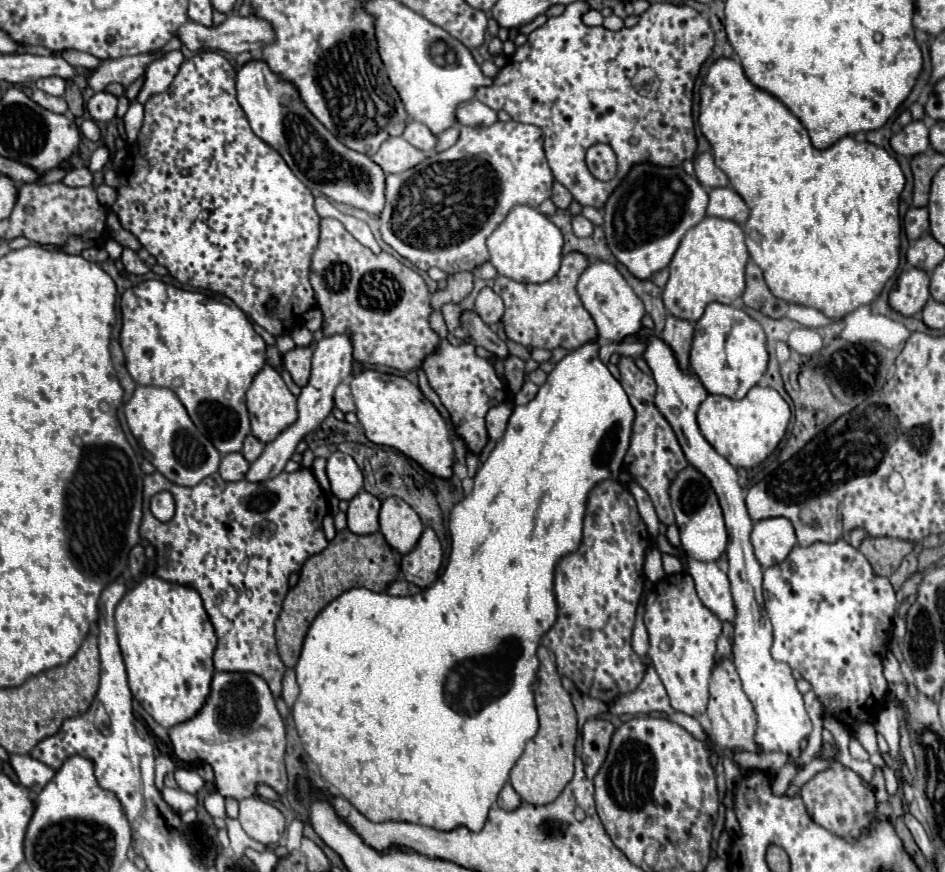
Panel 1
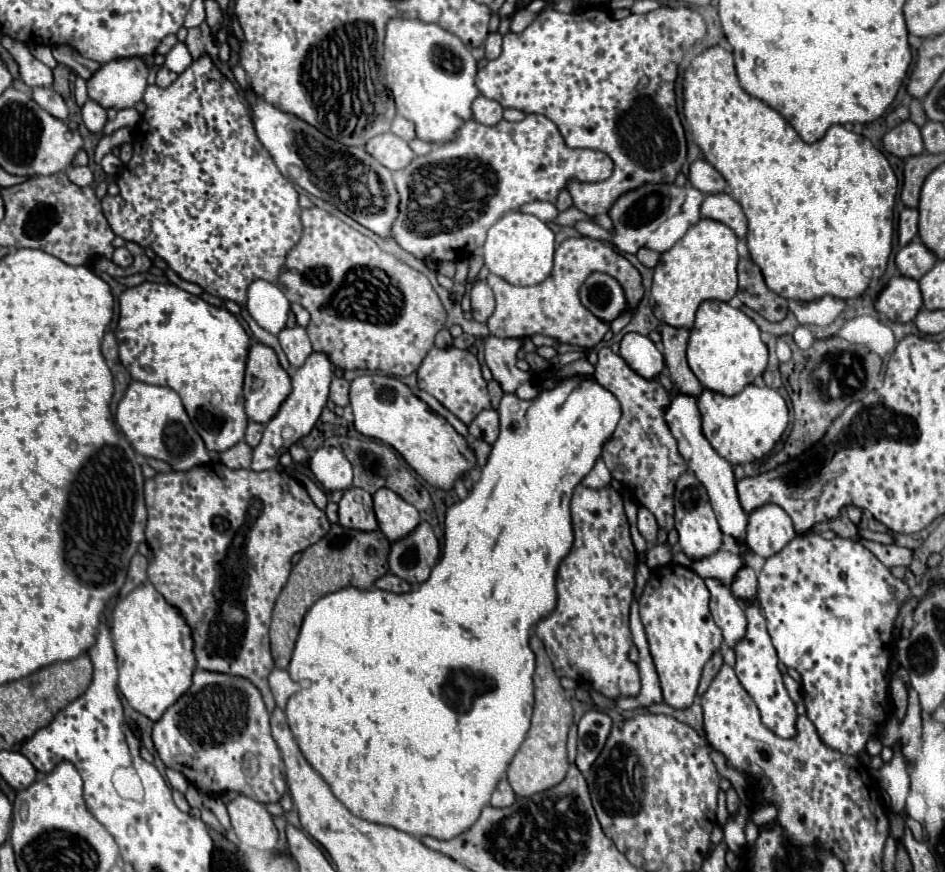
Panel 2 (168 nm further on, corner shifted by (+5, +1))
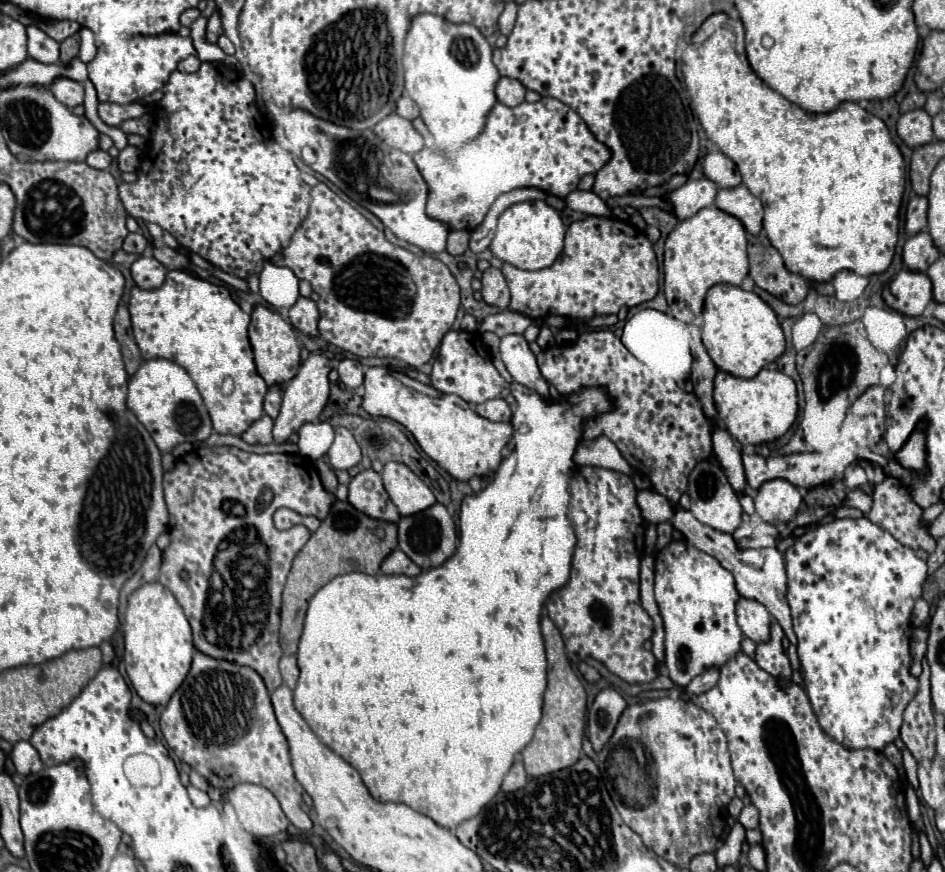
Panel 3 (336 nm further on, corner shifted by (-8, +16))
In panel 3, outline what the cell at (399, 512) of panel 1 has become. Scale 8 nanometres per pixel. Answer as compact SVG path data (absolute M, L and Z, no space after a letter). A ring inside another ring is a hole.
M386 462L382 470L382 482L402 516L422 512L436 502L432 490L402 462Z

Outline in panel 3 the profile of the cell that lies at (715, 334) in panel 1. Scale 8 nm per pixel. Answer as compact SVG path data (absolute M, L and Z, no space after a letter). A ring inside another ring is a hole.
M716 284L706 294L702 318L702 342L710 358L720 370L732 376L752 378L784 354L784 332L780 322L774 310L754 292L730 284Z

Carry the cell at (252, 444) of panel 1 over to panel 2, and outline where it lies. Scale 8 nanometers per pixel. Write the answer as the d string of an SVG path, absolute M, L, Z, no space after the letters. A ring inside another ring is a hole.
M251 421L249 427L247 427L247 433L245 433L245 443L247 443L249 447L257 447L259 441L261 441L263 429L265 429L265 425L261 425L261 423L253 423L253 421Z

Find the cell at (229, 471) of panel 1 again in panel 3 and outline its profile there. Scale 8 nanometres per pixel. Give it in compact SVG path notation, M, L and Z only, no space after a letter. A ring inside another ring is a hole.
M264 414L242 434L242 440L246 440L248 444L270 444L272 442L272 426L274 426L274 420L268 414Z

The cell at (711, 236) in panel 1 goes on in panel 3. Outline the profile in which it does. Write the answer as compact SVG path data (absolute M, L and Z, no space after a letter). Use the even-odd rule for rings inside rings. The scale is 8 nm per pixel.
M716 206L680 220L664 244L664 294L670 314L680 322L694 322L704 308L704 296L714 284L740 286L748 276L746 230L742 222Z

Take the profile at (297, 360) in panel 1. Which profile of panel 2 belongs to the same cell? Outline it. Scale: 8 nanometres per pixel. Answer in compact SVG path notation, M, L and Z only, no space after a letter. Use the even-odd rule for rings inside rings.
M299 325L293 329L283 329L277 337L279 337L279 343L281 343L291 367L295 367L295 369L299 369L305 363L305 359L313 353L307 331Z

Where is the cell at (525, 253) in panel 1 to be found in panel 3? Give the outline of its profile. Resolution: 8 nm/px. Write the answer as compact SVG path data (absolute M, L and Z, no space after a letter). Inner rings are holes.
M544 200L534 202L518 202L502 212L498 218L498 228L492 238L490 250L502 262L508 262L522 270L542 270L550 266L564 246L566 226L562 224L560 214L548 206Z

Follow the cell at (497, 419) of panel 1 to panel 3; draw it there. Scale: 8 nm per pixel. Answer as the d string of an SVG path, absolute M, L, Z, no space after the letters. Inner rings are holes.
M494 398L494 400L486 400L486 402L478 404L476 412L482 418L494 420L494 422L508 422L512 418L512 410L510 410L510 406L502 398Z

